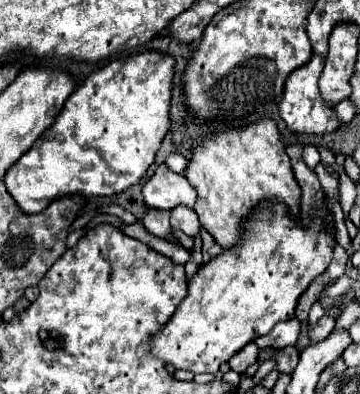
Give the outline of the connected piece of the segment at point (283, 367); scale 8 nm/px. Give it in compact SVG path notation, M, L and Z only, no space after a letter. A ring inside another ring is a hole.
M284 347L284 349L264 349L268 353L268 359L276 361L276 371L280 375L292 375L292 369L298 363L298 351L296 347Z

